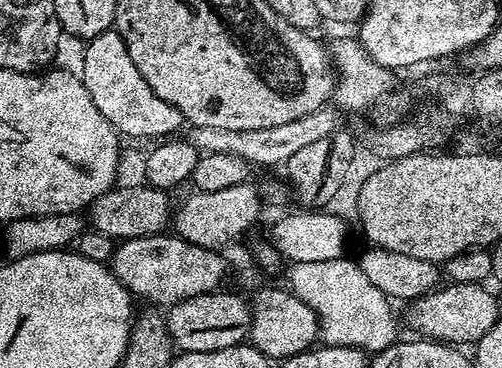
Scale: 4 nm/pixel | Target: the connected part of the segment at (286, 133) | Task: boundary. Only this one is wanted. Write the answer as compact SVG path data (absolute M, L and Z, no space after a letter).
M323 108L308 116L300 116L300 120L291 120L288 124L276 124L276 128L248 128L247 130L229 130L228 128L193 127L188 134L188 141L202 154L224 152L230 156L240 156L251 167L281 167L289 158L296 156L308 144L316 140L324 140L335 133L338 126L339 111L334 108Z

